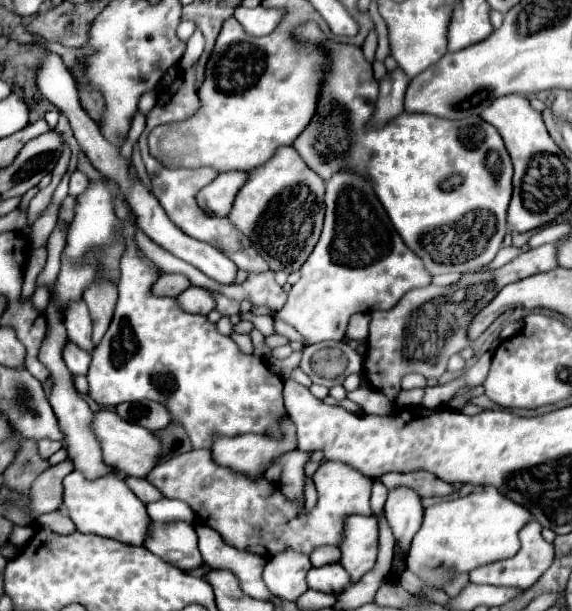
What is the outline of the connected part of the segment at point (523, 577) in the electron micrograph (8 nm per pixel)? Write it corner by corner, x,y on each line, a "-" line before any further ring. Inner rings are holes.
533,519
529,521
529,525
525,525
525,529
521,529
519,533
521,539
521,549
517,551
517,555
505,559
505,561
495,561
489,565
481,565
477,569
473,569
469,573
473,583
487,583
487,585
503,585
503,587
517,587
517,589
527,589
531,587
553,563
553,543
547,543
541,537
541,525

